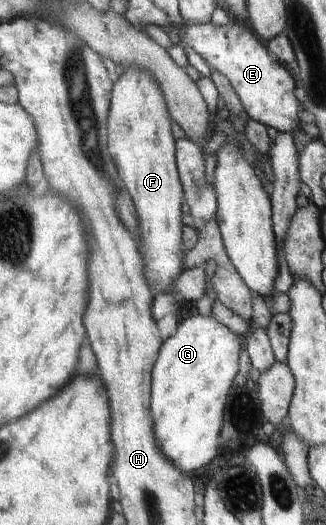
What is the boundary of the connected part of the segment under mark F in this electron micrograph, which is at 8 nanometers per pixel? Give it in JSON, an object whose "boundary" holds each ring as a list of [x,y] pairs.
{"boundary":[[[126,68],[114,83],[113,98],[110,103],[109,118],[109,154],[118,167],[120,178],[124,183],[124,190],[129,193],[138,214],[140,222],[140,242],[144,246],[144,260],[146,260],[146,280],[150,286],[162,293],[172,291],[174,282],[182,272],[182,200],[185,190],[180,186],[177,160],[174,160],[174,138],[170,134],[170,120],[166,112],[166,100],[162,96],[162,88],[158,80],[154,80],[148,72],[140,68]]]}

